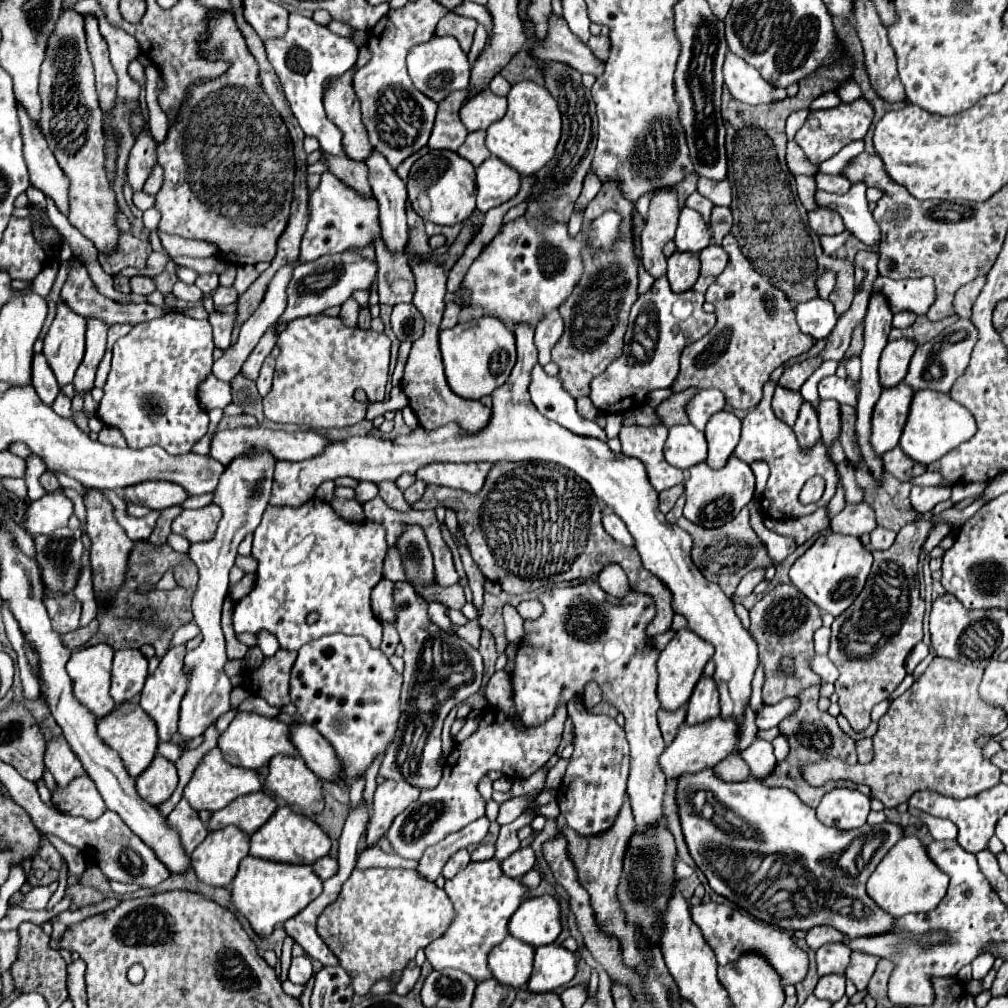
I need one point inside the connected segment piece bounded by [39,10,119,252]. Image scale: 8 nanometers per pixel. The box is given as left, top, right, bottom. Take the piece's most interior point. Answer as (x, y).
(71, 121)

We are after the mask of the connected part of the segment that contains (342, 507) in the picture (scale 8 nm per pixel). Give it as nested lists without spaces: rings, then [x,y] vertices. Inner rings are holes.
[[[333,498],[331,500],[331,506],[333,510],[343,516],[345,520],[349,522],[365,522],[365,512],[363,512],[363,506],[357,502],[357,500],[343,500],[343,498]]]

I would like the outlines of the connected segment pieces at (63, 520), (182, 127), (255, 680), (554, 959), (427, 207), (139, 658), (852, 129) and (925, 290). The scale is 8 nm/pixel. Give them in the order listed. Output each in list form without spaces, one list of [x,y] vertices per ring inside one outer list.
[[[45,494],[41,500],[35,500],[27,506],[23,528],[31,536],[51,534],[57,528],[67,526],[71,514],[73,502],[65,494]]]
[[[211,8],[207,20],[205,40],[199,54],[209,60],[229,62],[227,72],[211,82],[193,82],[185,90],[183,106],[175,122],[169,126],[165,142],[157,144],[157,162],[165,172],[161,190],[155,195],[154,207],[161,212],[159,230],[183,238],[207,240],[219,246],[225,260],[237,264],[271,262],[275,256],[275,242],[287,224],[289,206],[293,200],[293,142],[279,112],[259,86],[255,58],[245,46],[233,14]]]
[[[277,650],[275,656],[263,660],[263,664],[255,670],[247,670],[243,674],[241,686],[251,694],[261,696],[271,706],[289,704],[289,670],[291,662],[295,662],[295,652]]]
[[[547,944],[535,950],[535,964],[527,988],[531,992],[551,992],[565,986],[575,976],[575,956],[559,944]]]
[[[429,150],[409,170],[409,202],[413,210],[433,224],[465,222],[475,210],[475,166],[453,150]]]
[[[117,650],[111,670],[111,696],[117,704],[135,698],[147,678],[147,658],[139,650]]]
[[[857,98],[851,104],[839,104],[839,106],[827,108],[827,110],[813,110],[809,114],[807,122],[795,134],[795,142],[803,148],[803,152],[807,154],[807,158],[813,164],[821,164],[823,160],[829,160],[831,156],[835,156],[845,144],[865,138],[871,122],[873,122],[873,114],[875,114],[875,110],[873,110],[871,102],[867,102],[867,98]]]
[[[879,276],[873,284],[873,292],[887,294],[891,302],[891,310],[911,310],[917,316],[925,314],[935,300],[935,283],[929,276],[917,278],[917,280],[891,280]]]

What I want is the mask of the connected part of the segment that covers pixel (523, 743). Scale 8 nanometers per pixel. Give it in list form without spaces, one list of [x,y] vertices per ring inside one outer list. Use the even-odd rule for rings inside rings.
[[[559,706],[559,710],[555,712],[555,718],[551,718],[545,726],[527,728],[525,732],[519,732],[511,726],[509,718],[497,708],[483,710],[479,730],[471,734],[465,742],[455,744],[453,752],[449,754],[445,762],[445,774],[439,786],[433,790],[423,790],[419,800],[409,804],[393,820],[387,832],[387,840],[393,846],[395,854],[403,858],[419,860],[425,848],[441,842],[451,832],[457,832],[463,826],[471,824],[473,820],[481,818],[485,814],[485,802],[477,790],[479,780],[485,778],[491,768],[503,770],[503,774],[509,778],[517,778],[517,780],[529,778],[555,754],[561,742],[565,720],[567,720],[567,710],[565,706]],[[535,752],[541,752],[541,754],[535,754]]]

